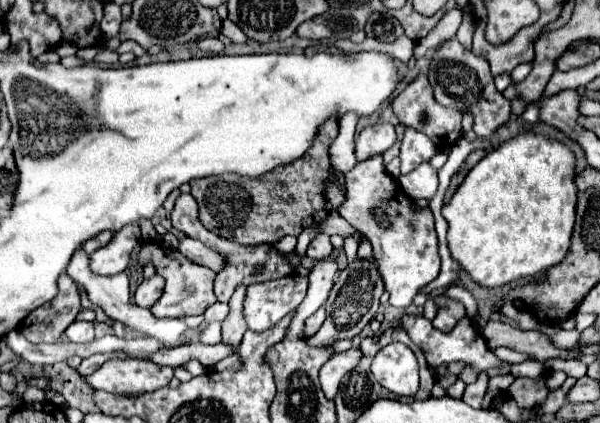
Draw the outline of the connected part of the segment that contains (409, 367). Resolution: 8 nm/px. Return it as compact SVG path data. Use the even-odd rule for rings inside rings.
M402 343L382 347L372 361L372 373L382 387L398 395L418 391L418 363L412 349Z

